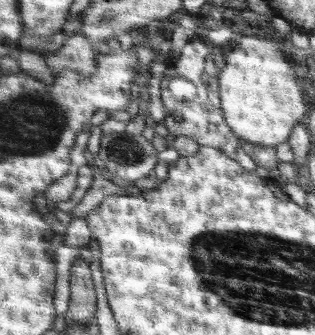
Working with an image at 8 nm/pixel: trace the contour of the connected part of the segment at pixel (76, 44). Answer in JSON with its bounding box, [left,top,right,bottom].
[46,29,97,76]

